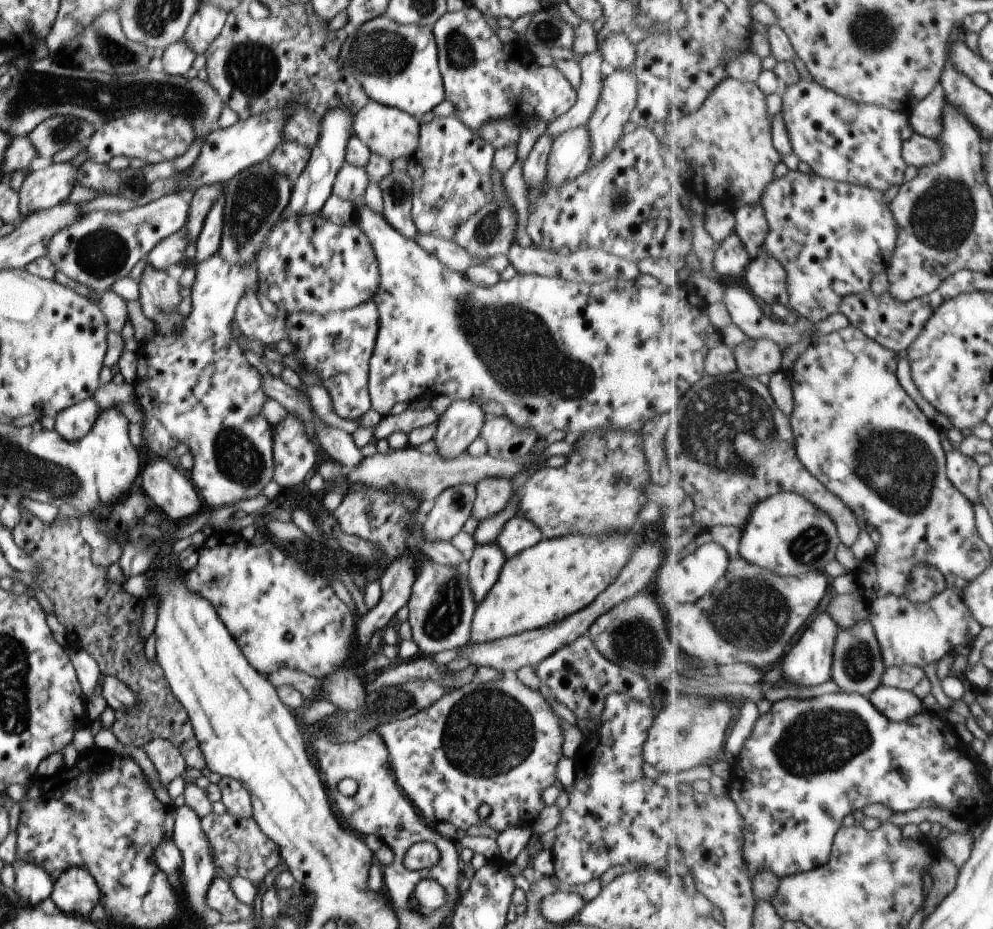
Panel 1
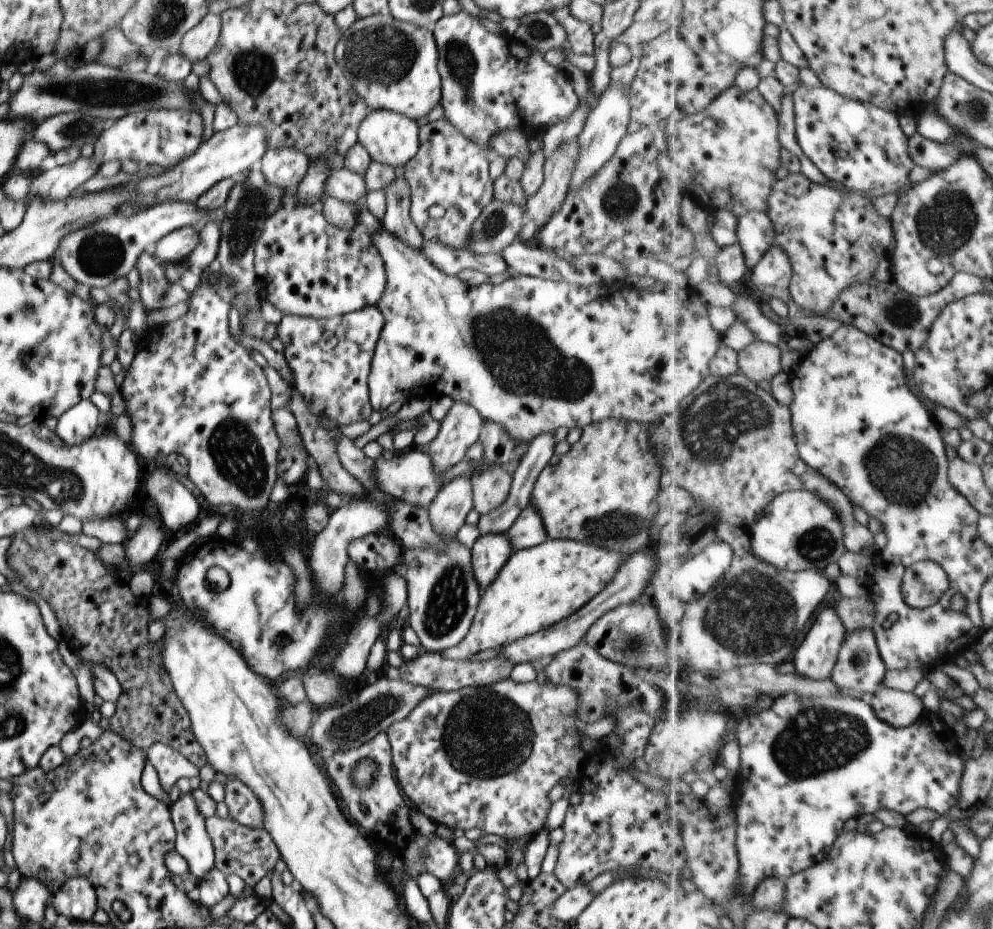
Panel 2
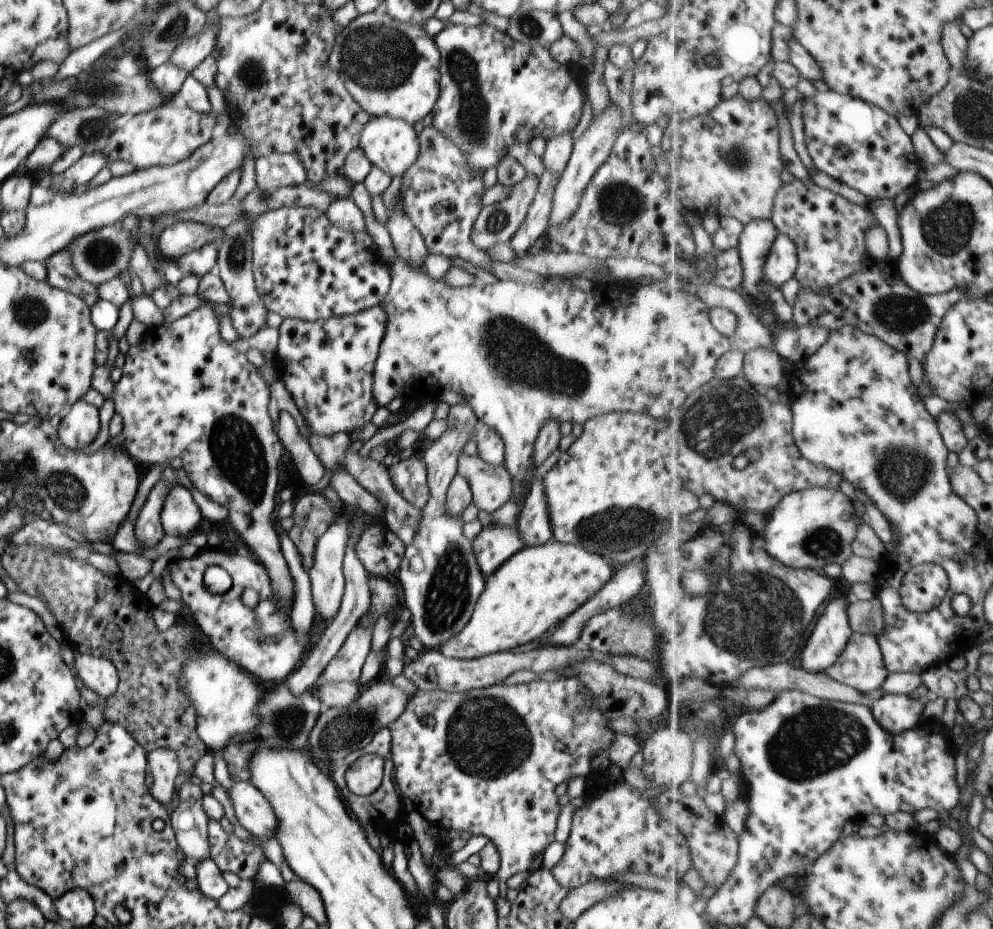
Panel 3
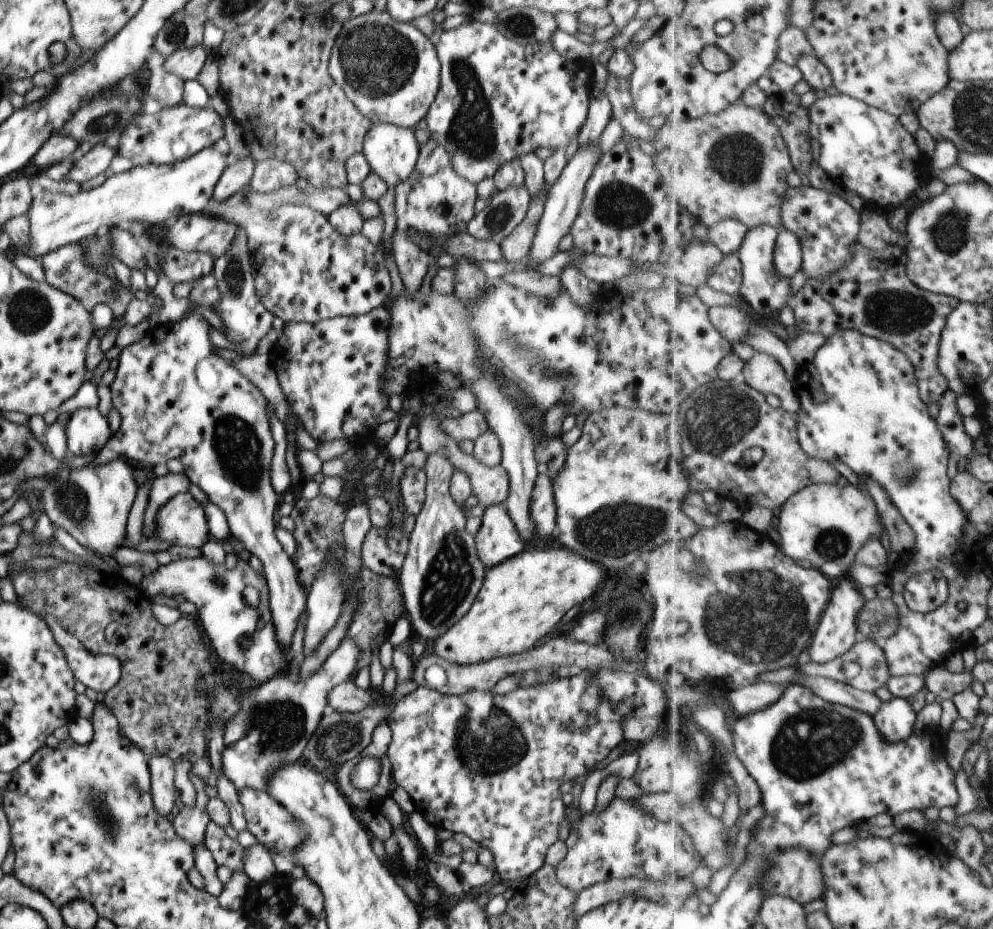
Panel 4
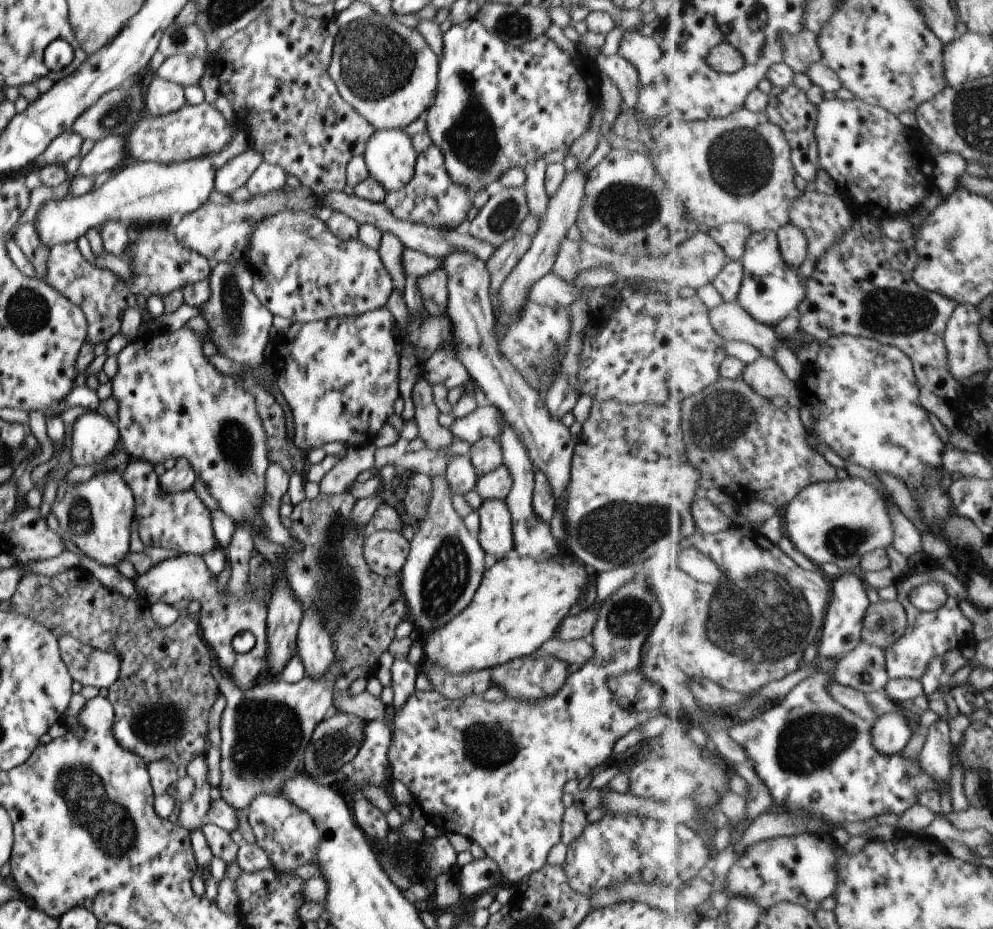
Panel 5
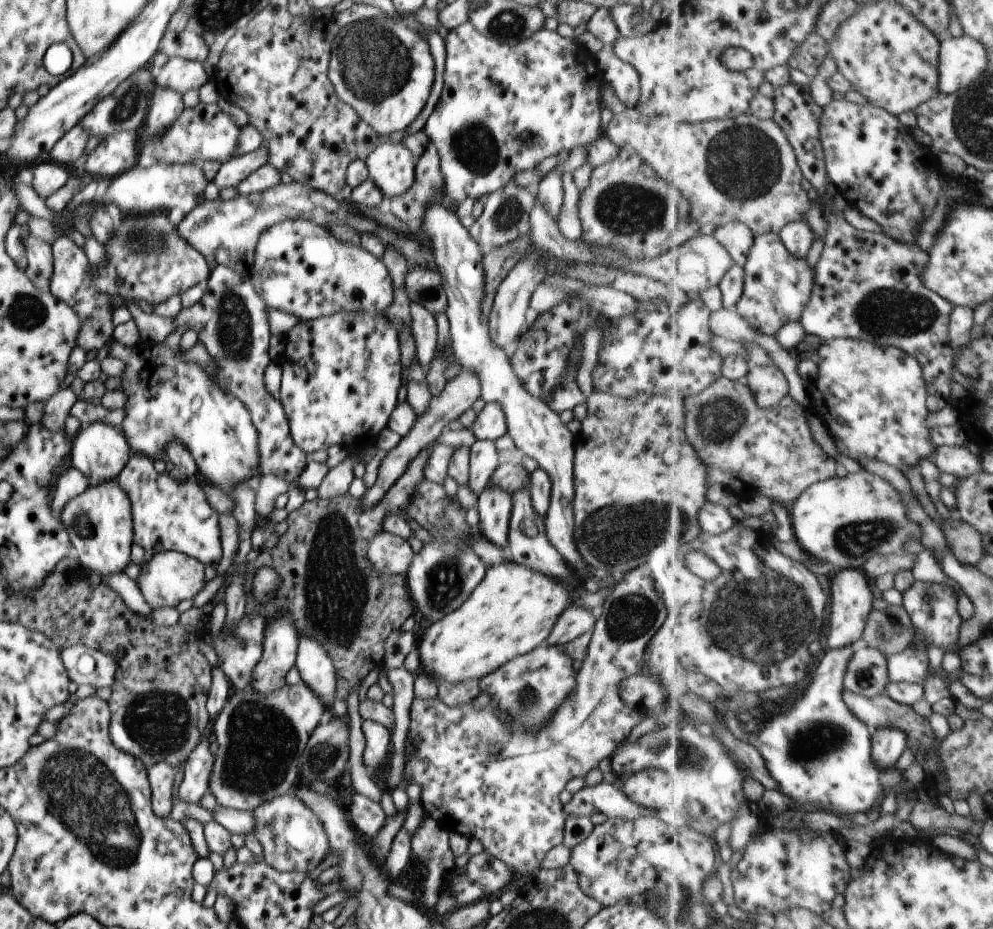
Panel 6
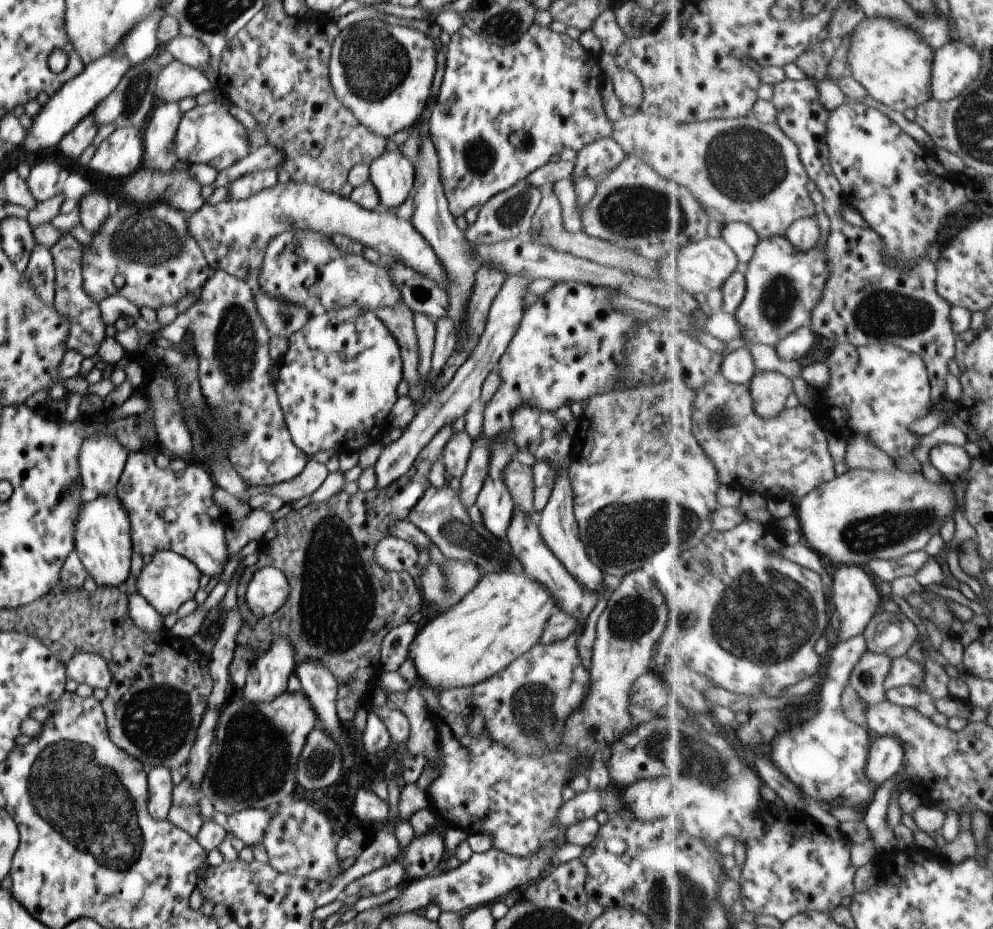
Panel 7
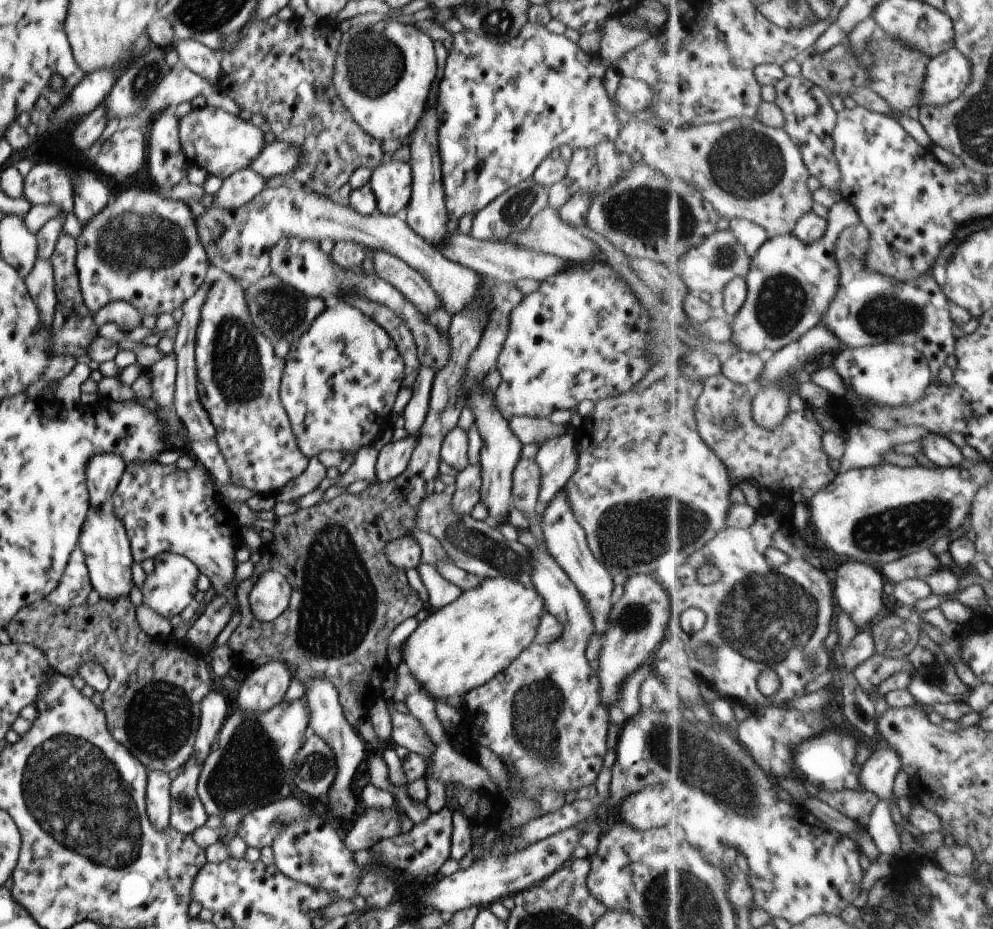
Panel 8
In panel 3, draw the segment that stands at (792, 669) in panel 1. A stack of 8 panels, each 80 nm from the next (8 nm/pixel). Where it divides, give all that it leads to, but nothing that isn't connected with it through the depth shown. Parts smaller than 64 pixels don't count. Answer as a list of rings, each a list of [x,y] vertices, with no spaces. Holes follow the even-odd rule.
[[[846,593],[828,602],[801,652],[801,664],[805,670],[823,673],[839,660],[855,633],[848,613],[852,600]]]

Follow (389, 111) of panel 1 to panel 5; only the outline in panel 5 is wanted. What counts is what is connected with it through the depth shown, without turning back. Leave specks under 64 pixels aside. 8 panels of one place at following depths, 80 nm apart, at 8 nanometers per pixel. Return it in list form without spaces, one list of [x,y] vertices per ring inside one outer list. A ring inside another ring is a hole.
[[[401,129],[374,130],[366,142],[362,159],[368,170],[368,176],[377,181],[387,193],[405,186],[414,173],[414,162],[418,154],[413,151],[410,138]]]

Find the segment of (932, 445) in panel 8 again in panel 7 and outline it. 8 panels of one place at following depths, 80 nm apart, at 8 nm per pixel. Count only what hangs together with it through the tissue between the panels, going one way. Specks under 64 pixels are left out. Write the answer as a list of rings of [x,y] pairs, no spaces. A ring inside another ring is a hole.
[[[954,444],[934,446],[928,456],[930,463],[947,479],[961,476],[971,466],[967,450]]]

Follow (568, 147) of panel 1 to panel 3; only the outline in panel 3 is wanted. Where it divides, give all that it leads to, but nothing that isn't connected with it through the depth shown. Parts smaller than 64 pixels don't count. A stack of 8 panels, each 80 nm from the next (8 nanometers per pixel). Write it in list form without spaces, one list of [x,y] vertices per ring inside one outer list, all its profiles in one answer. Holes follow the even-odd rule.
[[[544,168],[538,179],[538,186],[529,204],[526,215],[507,244],[517,257],[527,250],[548,226],[548,214],[551,208],[551,195],[559,175]]]

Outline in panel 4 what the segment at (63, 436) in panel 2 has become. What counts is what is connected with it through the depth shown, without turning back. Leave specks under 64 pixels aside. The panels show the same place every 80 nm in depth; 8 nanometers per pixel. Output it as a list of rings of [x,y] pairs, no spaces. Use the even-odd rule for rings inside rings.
[[[96,408],[73,411],[64,431],[68,454],[75,456],[97,454],[113,434]]]

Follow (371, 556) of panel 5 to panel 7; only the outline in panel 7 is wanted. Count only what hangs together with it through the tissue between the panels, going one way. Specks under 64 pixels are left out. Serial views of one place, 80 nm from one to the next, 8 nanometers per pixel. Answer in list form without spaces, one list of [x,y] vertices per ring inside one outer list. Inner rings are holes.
[[[392,535],[377,542],[374,562],[385,571],[412,572],[418,558],[417,550],[402,539]]]

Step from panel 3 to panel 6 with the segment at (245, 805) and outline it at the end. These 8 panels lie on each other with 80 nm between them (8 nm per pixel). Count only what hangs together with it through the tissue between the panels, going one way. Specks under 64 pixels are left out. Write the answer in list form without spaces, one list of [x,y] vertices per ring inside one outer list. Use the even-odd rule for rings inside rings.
[[[295,795],[272,798],[251,810],[254,818],[254,836],[262,848],[263,860],[282,873],[311,872],[330,852],[327,835],[321,821]]]

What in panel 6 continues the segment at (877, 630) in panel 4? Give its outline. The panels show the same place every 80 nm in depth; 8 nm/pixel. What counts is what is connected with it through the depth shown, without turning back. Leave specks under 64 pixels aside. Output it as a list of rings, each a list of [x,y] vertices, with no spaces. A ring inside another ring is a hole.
[[[890,605],[886,609],[873,610],[862,638],[867,646],[880,649],[890,657],[913,645],[915,631],[910,612],[904,606]]]

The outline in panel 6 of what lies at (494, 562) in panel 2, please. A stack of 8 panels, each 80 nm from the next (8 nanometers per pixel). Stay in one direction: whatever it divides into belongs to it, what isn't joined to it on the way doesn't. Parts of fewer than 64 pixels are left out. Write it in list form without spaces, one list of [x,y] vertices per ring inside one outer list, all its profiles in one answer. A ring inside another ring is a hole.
[[[499,486],[485,487],[476,498],[477,527],[483,538],[497,547],[505,547],[508,520],[512,509],[511,495]]]

